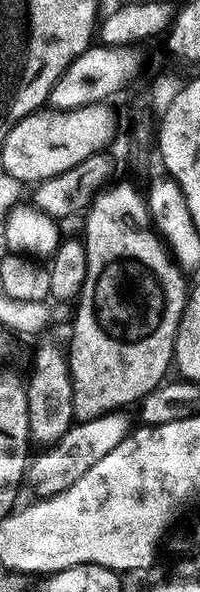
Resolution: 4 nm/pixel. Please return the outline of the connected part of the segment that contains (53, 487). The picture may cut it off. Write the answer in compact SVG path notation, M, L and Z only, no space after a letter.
M116 411L106 413L103 417L92 421L72 424L58 442L44 448L44 453L36 461L34 458L25 470L26 484L31 484L32 491L36 493L34 496L46 499L73 487L73 483L77 483L77 479L81 479L81 475L85 475L85 471L89 471L89 467L93 467L95 463L105 459L105 455L109 455L109 451L113 451L119 443L126 439L129 435L127 415L126 412Z

